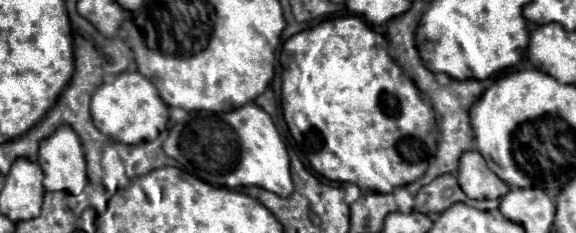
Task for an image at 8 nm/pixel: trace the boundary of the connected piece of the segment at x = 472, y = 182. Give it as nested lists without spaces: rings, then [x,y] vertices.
[[[477,150],[465,152],[461,156],[461,166],[459,166],[459,186],[461,190],[475,200],[483,200],[483,198],[501,198],[509,192],[509,186],[499,180],[487,166],[487,162],[483,160],[483,156],[479,156]]]

